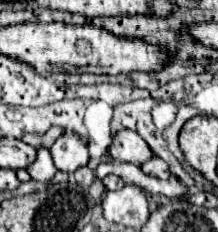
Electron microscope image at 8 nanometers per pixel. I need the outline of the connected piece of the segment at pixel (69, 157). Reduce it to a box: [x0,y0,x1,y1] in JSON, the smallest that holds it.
[50,131,88,173]

